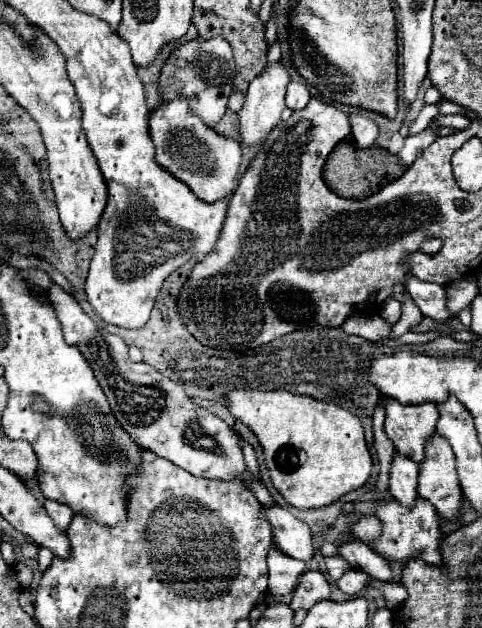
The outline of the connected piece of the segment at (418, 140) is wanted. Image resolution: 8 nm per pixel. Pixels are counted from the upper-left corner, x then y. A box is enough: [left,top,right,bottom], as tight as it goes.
[398,122,440,164]

